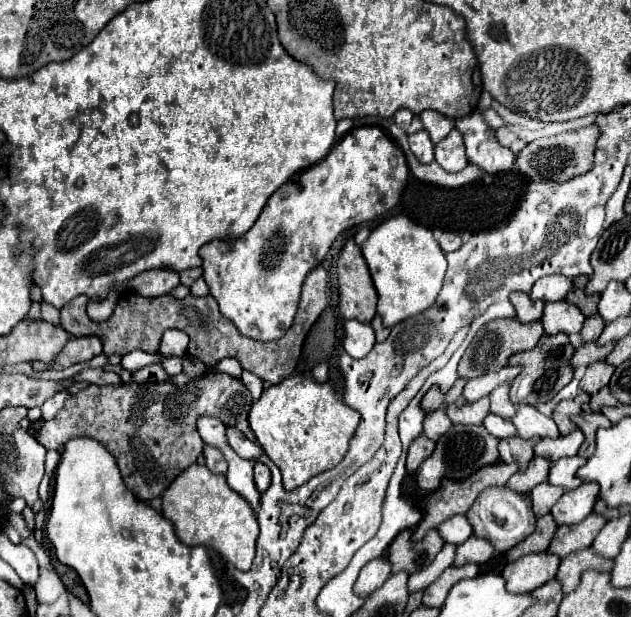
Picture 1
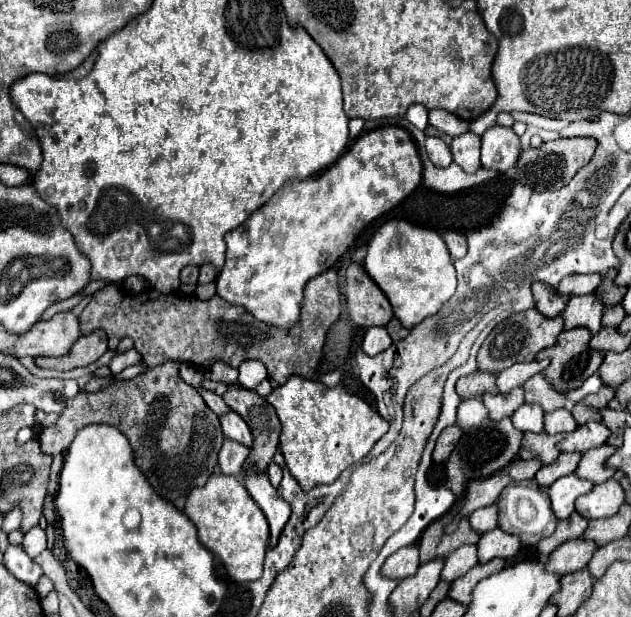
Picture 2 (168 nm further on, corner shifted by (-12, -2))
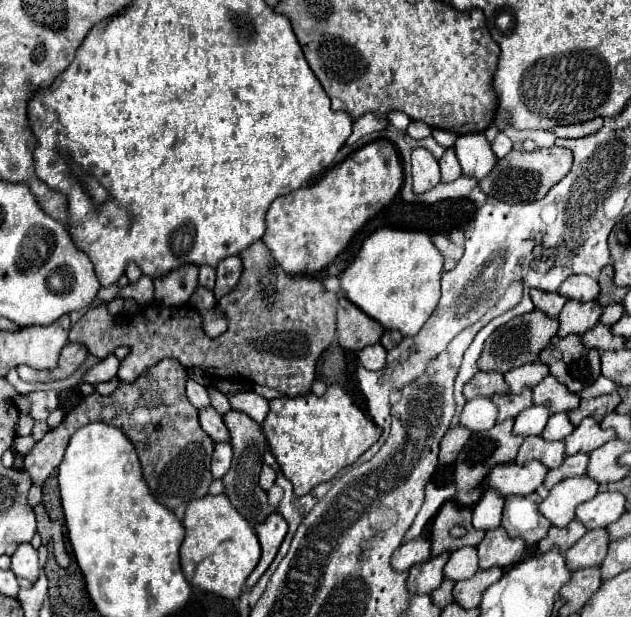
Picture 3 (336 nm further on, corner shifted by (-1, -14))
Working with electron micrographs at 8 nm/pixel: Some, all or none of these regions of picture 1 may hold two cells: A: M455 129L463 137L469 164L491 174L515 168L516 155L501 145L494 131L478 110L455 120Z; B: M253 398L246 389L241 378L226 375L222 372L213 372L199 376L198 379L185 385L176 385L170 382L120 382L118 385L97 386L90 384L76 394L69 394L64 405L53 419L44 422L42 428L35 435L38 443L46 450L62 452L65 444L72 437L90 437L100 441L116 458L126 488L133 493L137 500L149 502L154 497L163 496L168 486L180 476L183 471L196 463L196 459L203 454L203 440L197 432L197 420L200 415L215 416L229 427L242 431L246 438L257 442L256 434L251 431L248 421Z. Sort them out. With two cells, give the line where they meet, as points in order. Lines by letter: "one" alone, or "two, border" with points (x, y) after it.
A: one
B: one

